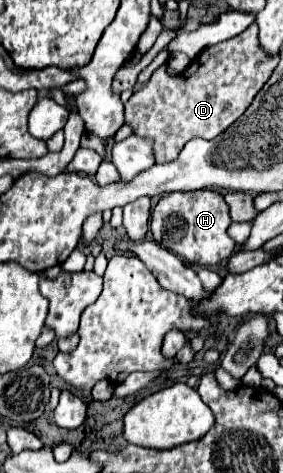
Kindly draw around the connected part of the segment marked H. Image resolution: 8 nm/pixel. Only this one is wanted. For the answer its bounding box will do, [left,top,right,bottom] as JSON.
[151,189,235,267]

